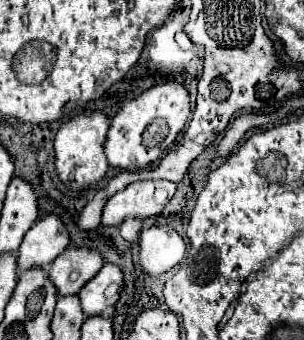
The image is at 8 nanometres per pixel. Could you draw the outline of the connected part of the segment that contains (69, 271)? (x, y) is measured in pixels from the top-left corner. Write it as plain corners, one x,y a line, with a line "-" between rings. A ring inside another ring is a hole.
65,249
47,269
47,277
57,287
57,297
77,295
81,287
103,267
103,257
89,249

